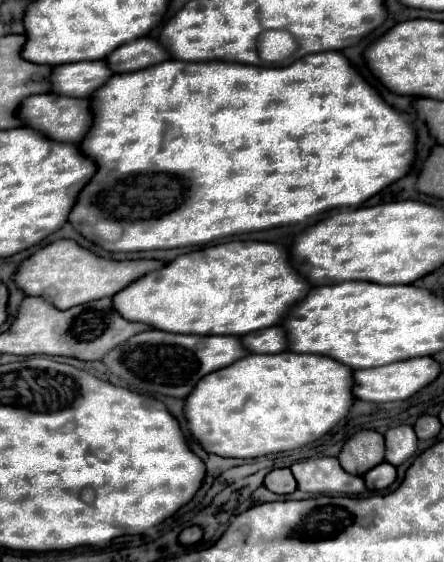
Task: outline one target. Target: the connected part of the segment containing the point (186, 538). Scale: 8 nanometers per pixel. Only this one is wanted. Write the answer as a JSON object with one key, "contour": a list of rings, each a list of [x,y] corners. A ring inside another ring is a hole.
{"contour":[[[198,525],[186,527],[186,529],[180,533],[178,539],[180,539],[182,545],[194,545],[194,543],[198,543],[198,541],[202,539],[202,527],[198,527]]]}

